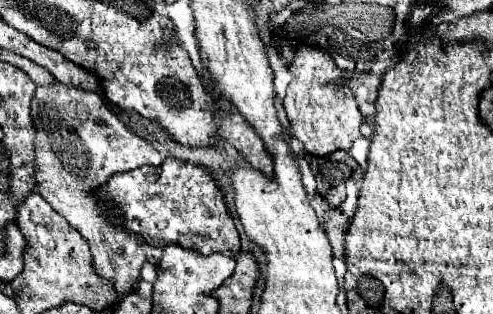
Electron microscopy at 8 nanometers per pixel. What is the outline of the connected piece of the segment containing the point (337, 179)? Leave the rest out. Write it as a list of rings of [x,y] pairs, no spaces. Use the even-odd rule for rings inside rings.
[[[337,151],[337,153],[331,153],[325,161],[325,157],[315,157],[317,163],[313,163],[313,157],[311,157],[311,167],[313,167],[313,173],[315,173],[315,179],[317,179],[317,191],[329,201],[331,207],[339,207],[343,201],[345,201],[345,181],[351,177],[351,165],[357,167],[357,163],[353,161],[353,157],[345,151]],[[323,163],[327,163],[327,169],[323,171]]]

